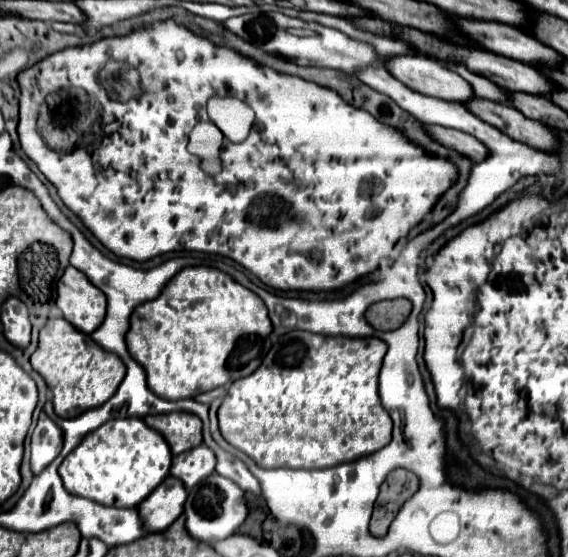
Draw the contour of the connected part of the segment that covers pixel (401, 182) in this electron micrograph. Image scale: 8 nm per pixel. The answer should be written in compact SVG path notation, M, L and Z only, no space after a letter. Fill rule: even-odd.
M173 19L167 21L155 21L149 25L143 25L139 29L133 29L131 33L123 35L123 37L105 37L99 39L91 45L81 45L81 47L67 47L61 49L57 53L47 55L45 59L41 59L39 63L35 63L33 67L29 67L25 71L27 75L23 75L23 71L17 75L19 83L21 83L21 97L19 97L19 141L21 141L21 149L25 151L25 155L39 167L39 171L57 187L57 193L61 197L61 201L83 221L83 225L117 257L127 257L133 261L149 261L157 255L163 253L171 253L171 251L199 251L199 253L213 253L213 255L223 255L229 257L233 261L237 261L239 265L243 265L247 271L251 271L255 277L259 277L265 285L273 287L273 289L281 289L281 291L333 291L333 289L341 289L353 281L357 281L363 275L369 275L373 271L377 271L381 267L381 261L387 259L389 251L395 247L395 243L399 239L405 239L409 235L409 231L423 221L423 217L427 213L431 213L431 209L435 207L435 203L439 201L439 197L457 183L459 179L459 171L457 165L441 155L429 155L427 151L423 151L419 145L415 145L411 139L405 137L405 133L397 127L385 125L381 121L377 121L371 113L367 113L365 109L357 109L353 105L349 105L345 99L339 97L339 93L335 93L329 87L321 87L313 81L305 81L297 75L287 75L287 73L279 73L267 65L259 65L257 61L237 53L231 47L219 47L213 45L211 39L201 37L193 31L189 31L185 25L175 23ZM109 59L115 61L125 61L131 67L135 67L139 71L139 87L141 87L141 95L137 99L129 99L127 103L121 101L113 101L107 97L107 91L101 87L99 83L99 71L105 67L105 63ZM41 81L51 81L53 85L71 85L71 87L83 87L89 95L95 95L97 101L103 107L103 133L105 137L101 139L101 145L95 147L93 151L75 151L75 153L57 153L53 149L49 149L43 139L39 137L39 133L35 131L35 121L37 121L37 111L39 105L43 103L43 95L41 95ZM213 95L235 95L237 99L245 101L257 115L255 119L255 133L251 133L243 143L235 145L231 141L225 141L221 151L229 151L229 159L221 159L223 161L223 169L219 175L209 177L203 169L201 169L201 159L191 155L187 150L187 135L197 123L200 122L199 113L207 113L205 103L209 97ZM257 199L257 219L249 219L251 207L255 205ZM295 215L303 215L305 223L291 223L295 221Z

